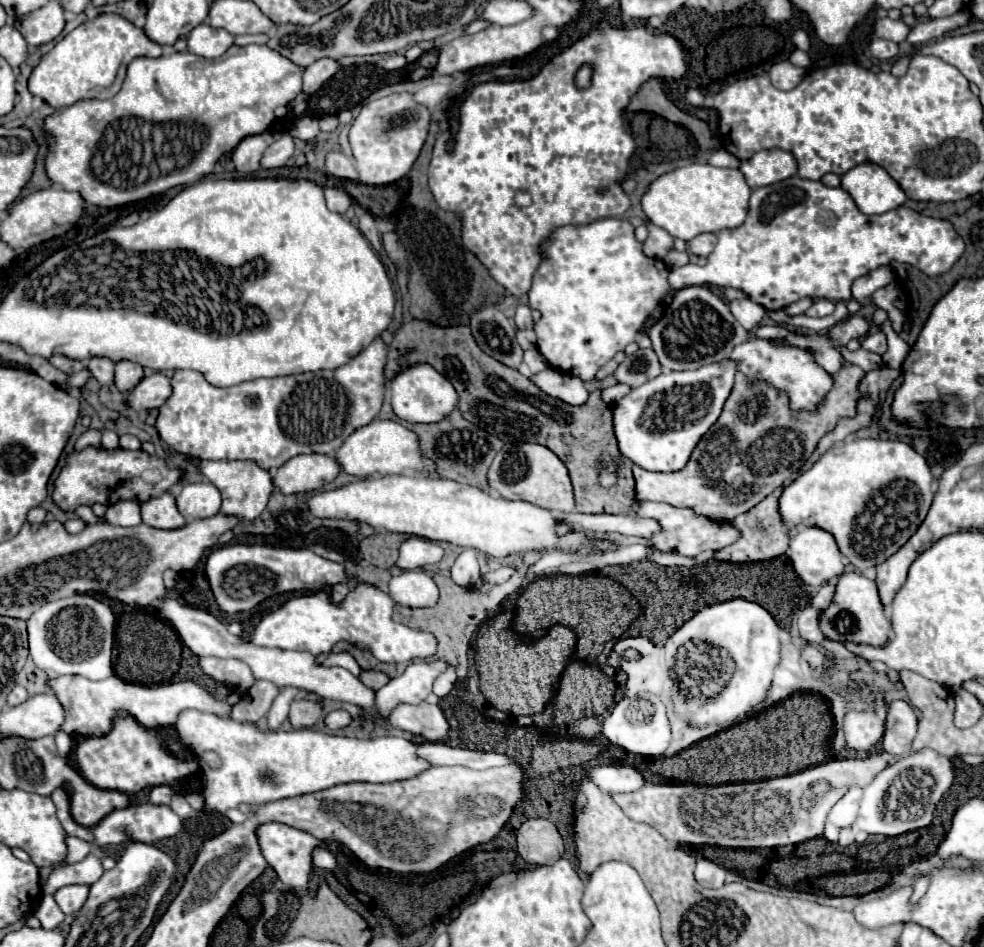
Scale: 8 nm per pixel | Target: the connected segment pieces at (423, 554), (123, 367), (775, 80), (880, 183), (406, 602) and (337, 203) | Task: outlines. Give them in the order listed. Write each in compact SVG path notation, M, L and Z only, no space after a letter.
M410 537L400 547L400 557L396 561L396 567L400 569L418 569L422 565L436 565L444 557L444 549L430 541L420 537Z
M118 361L116 363L114 383L120 391L130 391L142 377L144 377L144 371L138 363L132 363L132 361Z
M784 61L784 63L776 63L772 69L770 69L770 79L772 79L772 85L776 89L782 89L782 91L790 91L794 89L806 75L806 69L802 67L796 67L792 65L790 61Z
M872 163L856 165L848 173L844 173L840 187L850 193L850 197L854 199L854 203L858 205L858 209L864 215L880 215L880 213L886 213L890 209L896 209L896 207L904 205L904 201L906 201L906 195L900 189L900 185L882 167L872 165Z
M400 571L390 581L390 595L404 607L432 607L438 601L438 587L424 571Z
M326 187L324 197L326 197L328 209L334 211L334 213L346 213L346 209L352 205L350 195L346 191L338 189L338 187Z

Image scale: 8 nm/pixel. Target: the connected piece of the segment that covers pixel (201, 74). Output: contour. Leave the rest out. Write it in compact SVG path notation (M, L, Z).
M232 45L222 57L214 59L214 61L204 61L188 51L182 53L172 53L172 55L162 55L156 59L150 57L136 57L130 65L128 65L128 75L126 81L122 83L122 89L104 101L98 99L88 99L88 101L78 101L62 111L56 111L52 115L48 115L44 119L44 133L48 135L48 153L46 153L46 175L54 185L60 185L64 191L76 191L82 195L82 199L90 205L98 205L98 207L118 207L124 203L132 203L132 201L140 201L146 199L150 195L158 195L168 191L170 187L176 185L184 185L184 183L194 183L200 177L208 175L214 171L214 163L230 153L244 137L248 135L258 135L264 133L268 129L268 125L274 121L274 109L280 105L288 105L300 91L302 91L302 71L300 67L296 67L292 61L288 61L286 57L282 57L280 53L272 51L266 45L244 45L244 47L236 47Z

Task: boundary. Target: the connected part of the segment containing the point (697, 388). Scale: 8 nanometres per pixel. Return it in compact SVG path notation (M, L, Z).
M722 359L696 371L668 371L632 389L614 405L620 453L646 471L680 471L702 435L716 423L734 385L736 363Z

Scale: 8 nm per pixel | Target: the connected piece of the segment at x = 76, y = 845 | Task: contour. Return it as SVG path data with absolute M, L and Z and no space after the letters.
M66 835L66 847L68 847L68 851L66 851L66 857L64 857L62 865L78 863L92 851L90 843L86 843L86 841L78 839L78 837L70 837L70 835Z

